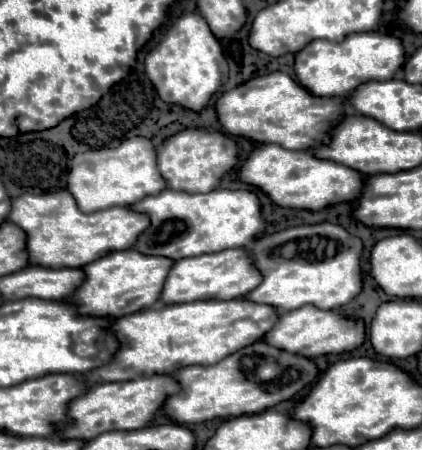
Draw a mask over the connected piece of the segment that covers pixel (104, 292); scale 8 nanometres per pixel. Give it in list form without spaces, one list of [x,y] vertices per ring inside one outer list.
[[[122,250],[116,254],[108,254],[108,258],[98,258],[82,268],[84,282],[74,290],[68,302],[76,302],[84,314],[92,314],[94,318],[120,318],[126,314],[134,314],[158,304],[164,280],[172,260],[160,256],[144,256],[136,250]]]

